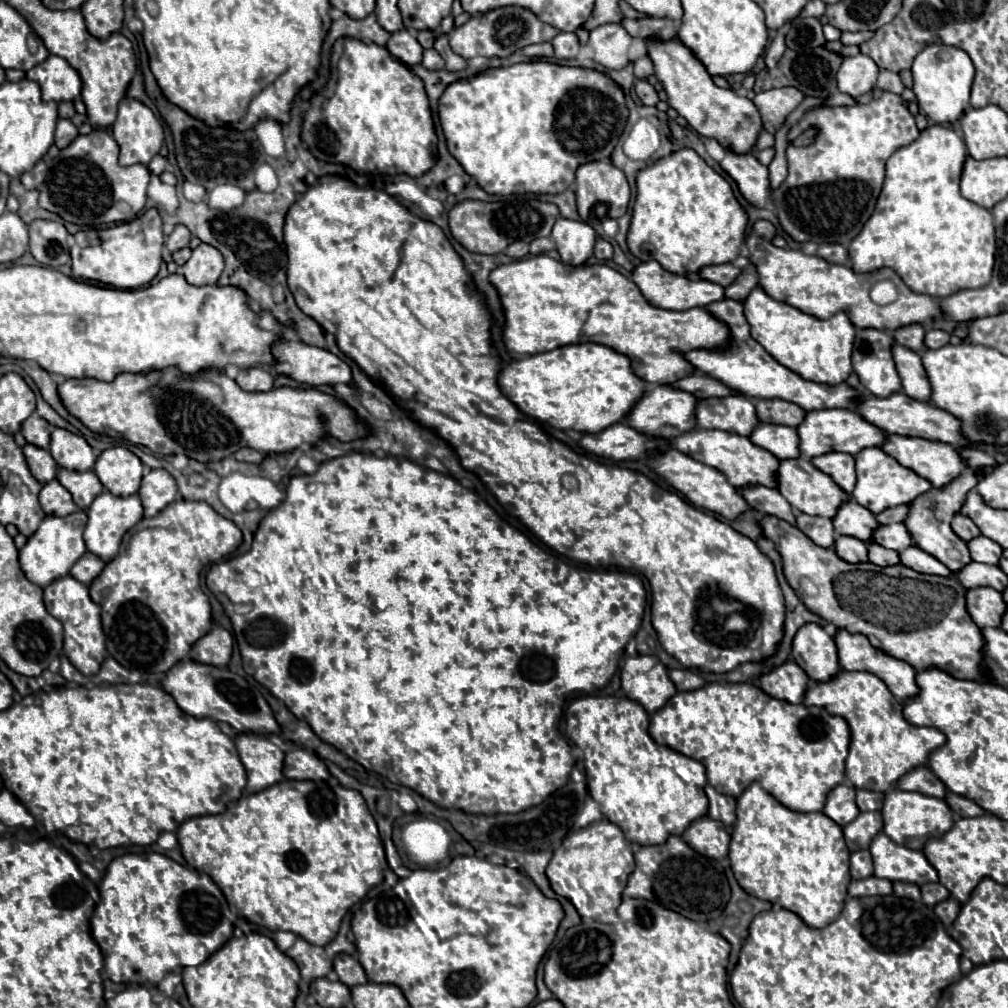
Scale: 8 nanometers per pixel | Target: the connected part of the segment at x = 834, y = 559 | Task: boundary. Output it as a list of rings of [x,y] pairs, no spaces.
[[[764,515],[760,519],[760,527],[764,537],[776,545],[776,551],[782,557],[784,575],[798,599],[804,601],[808,611],[826,619],[828,623],[834,623],[838,629],[866,635],[876,649],[910,663],[916,671],[936,667],[950,673],[954,679],[984,679],[980,671],[984,639],[978,625],[970,619],[966,611],[966,589],[962,585],[958,585],[950,577],[922,575],[904,565],[878,567],[868,561],[856,565],[848,563],[840,559],[834,549],[824,549],[816,543],[810,543],[810,539],[806,539],[806,535],[798,531],[798,527],[774,515]]]

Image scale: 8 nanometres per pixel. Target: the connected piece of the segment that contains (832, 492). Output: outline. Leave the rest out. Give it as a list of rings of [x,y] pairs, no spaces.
[[[796,457],[796,459],[782,459],[776,471],[776,487],[784,495],[784,499],[800,513],[806,515],[822,515],[822,517],[834,517],[834,511],[838,509],[838,503],[846,499],[844,491],[838,491],[834,487],[834,481],[828,475],[822,475],[810,459]]]

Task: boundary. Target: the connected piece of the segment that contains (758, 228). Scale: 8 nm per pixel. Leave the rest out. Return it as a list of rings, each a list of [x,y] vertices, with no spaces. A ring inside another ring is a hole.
[[[756,221],[756,223],[754,223],[754,227],[752,227],[752,231],[754,231],[758,237],[766,239],[766,241],[772,241],[772,237],[776,235],[774,225],[772,225],[770,221]]]

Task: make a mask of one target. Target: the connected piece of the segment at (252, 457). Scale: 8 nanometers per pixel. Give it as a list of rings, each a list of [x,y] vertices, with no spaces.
[[[240,449],[240,451],[234,453],[234,457],[236,457],[238,461],[246,461],[246,463],[256,463],[256,465],[260,465],[262,459],[264,459],[264,453],[254,451],[254,449]]]

